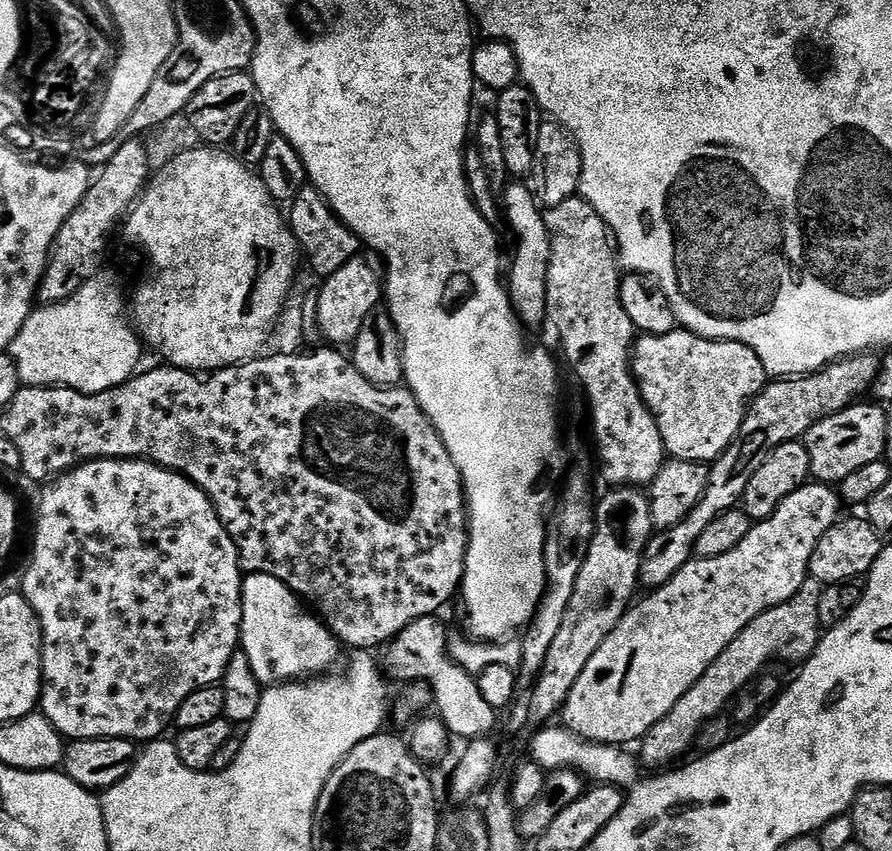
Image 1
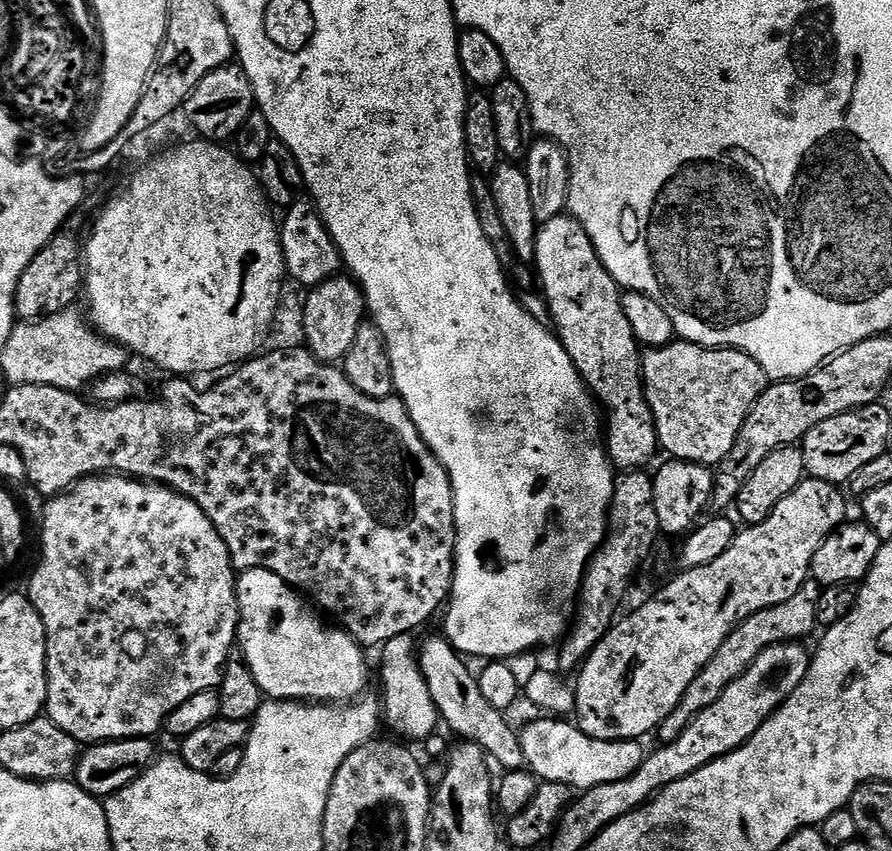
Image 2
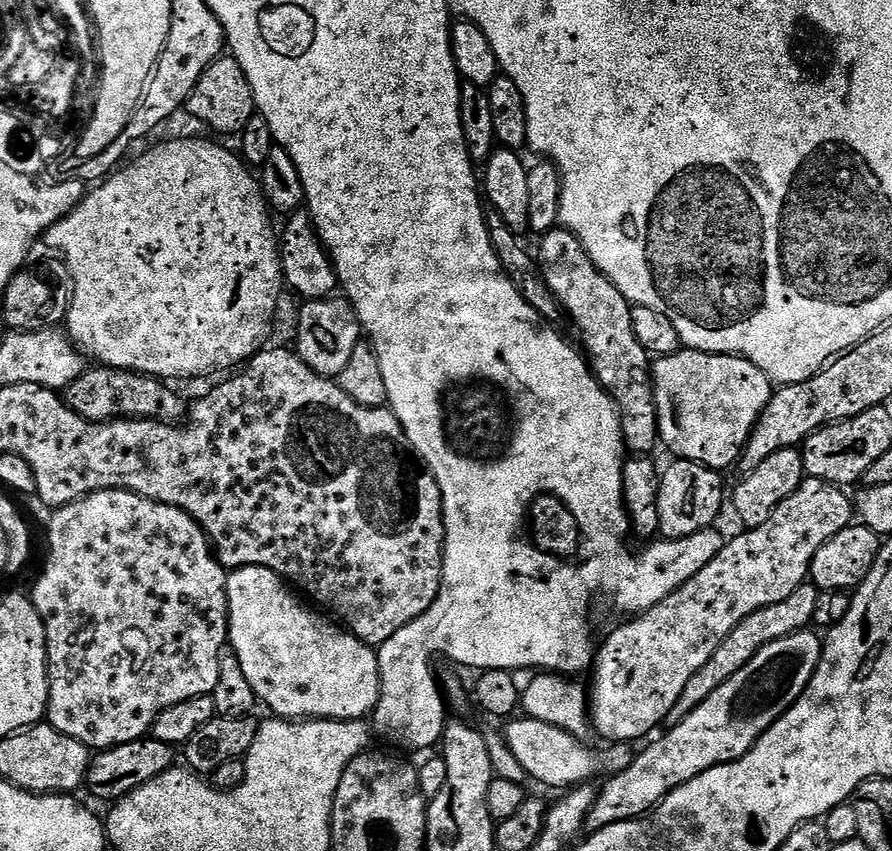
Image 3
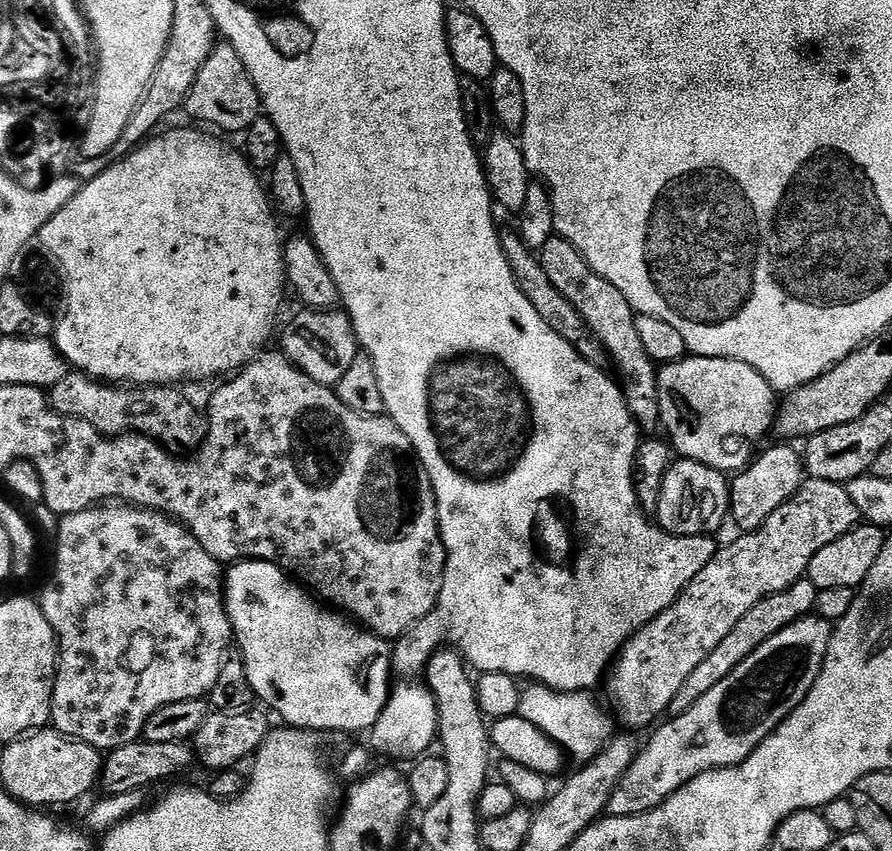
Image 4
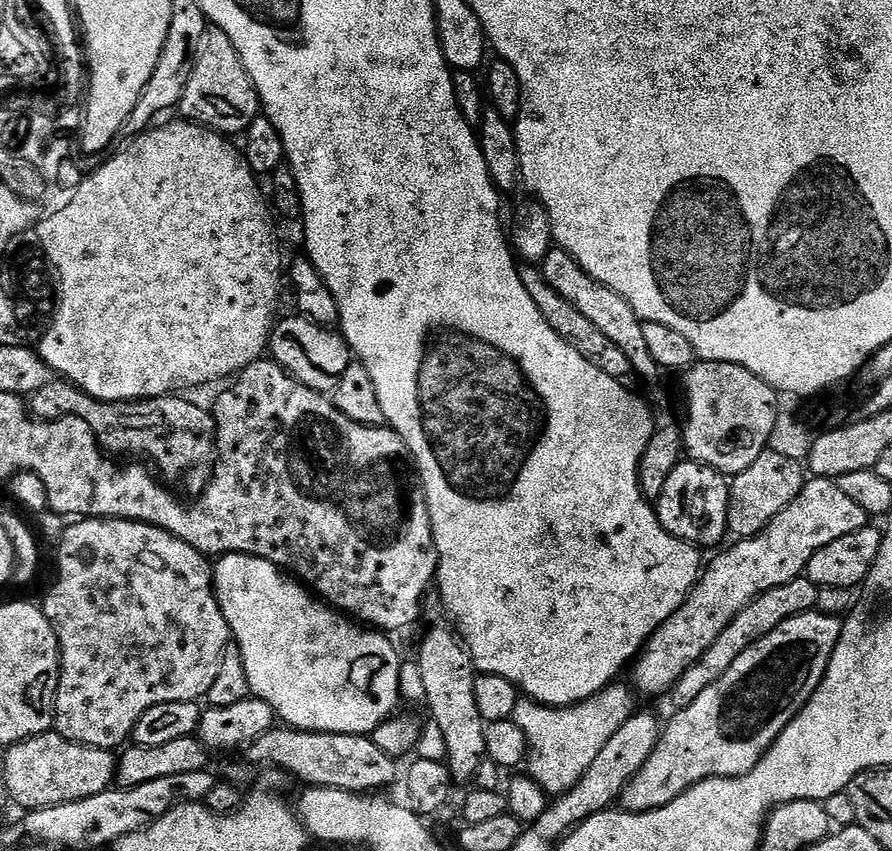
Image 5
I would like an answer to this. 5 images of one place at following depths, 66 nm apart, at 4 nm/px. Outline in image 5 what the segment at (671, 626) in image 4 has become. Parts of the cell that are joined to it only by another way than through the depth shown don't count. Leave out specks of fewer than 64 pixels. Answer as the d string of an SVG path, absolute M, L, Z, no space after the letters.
M809 479L798 494L798 498L794 498L794 502L790 502L790 506L786 506L786 510L782 510L782 514L778 514L778 518L774 518L774 522L770 522L766 530L748 540L737 539L736 545L729 552L714 557L712 565L709 568L707 565L703 569L700 579L696 581L696 587L686 598L686 602L669 620L658 626L656 633L650 637L631 665L630 673L632 672L633 680L631 683L635 691L641 697L660 696L663 692L664 695L671 693L672 687L676 685L678 678L682 678L684 671L694 666L694 662L698 662L698 658L714 644L714 638L718 638L718 634L722 634L722 630L747 604L754 602L754 598L758 598L766 590L774 590L774 586L786 586L786 582L805 575L810 558L814 558L814 554L818 554L822 546L830 546L830 542L838 542L838 538L846 538L846 534L854 534L854 530L862 530L869 527L869 524L870 517L866 510L862 510L862 506L854 503L848 495L842 494L835 479Z

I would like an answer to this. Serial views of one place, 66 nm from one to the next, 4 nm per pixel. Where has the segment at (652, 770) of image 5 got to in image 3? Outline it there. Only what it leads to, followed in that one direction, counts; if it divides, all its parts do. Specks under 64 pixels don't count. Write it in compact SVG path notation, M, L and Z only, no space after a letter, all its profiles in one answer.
M812 630L795 632L762 646L762 650L758 650L730 682L722 682L694 714L686 714L682 722L671 725L661 740L645 743L645 748L633 755L630 766L609 775L604 788L597 791L594 806L584 823L585 829L593 833L611 824L646 816L653 808L663 805L663 800L667 796L669 799L678 786L690 782L690 778L698 778L698 774L714 766L742 758L742 754L749 752L758 738L798 702L810 678L814 678L824 649L821 637L815 634Z

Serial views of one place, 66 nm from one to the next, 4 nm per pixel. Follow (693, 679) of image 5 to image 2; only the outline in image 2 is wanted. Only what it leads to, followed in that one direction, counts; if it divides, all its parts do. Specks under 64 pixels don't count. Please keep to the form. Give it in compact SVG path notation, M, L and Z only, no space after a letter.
M809 578L800 587L798 594L794 594L794 598L790 598L790 602L782 602L778 606L758 610L758 614L742 621L728 635L726 642L722 642L722 646L718 646L718 654L714 654L714 658L710 658L710 662L706 662L706 666L702 666L698 678L694 678L694 682L690 682L686 694L682 694L682 702L678 702L678 706L674 706L674 710L670 710L670 714L666 714L666 718L658 729L658 736L661 736L659 739L664 742L677 740L686 730L686 726L690 726L690 722L698 714L702 714L702 710L706 710L706 706L714 706L714 702L718 702L718 698L722 698L722 690L726 690L726 686L730 686L730 682L738 679L754 662L754 658L758 658L758 654L762 654L762 650L766 650L772 644L803 641L805 639L803 636L810 635L814 630L817 631L816 603L820 597L821 587L822 585L816 580Z

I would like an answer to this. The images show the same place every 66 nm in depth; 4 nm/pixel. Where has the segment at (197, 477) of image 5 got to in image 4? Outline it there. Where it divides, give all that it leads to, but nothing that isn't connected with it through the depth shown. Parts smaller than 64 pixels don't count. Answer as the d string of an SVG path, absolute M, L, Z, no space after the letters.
M68 370L47 389L46 395L55 412L90 422L103 436L138 432L169 450L195 450L206 438L208 422L205 413L201 409L199 412L180 391L176 386L109 386L84 372Z

